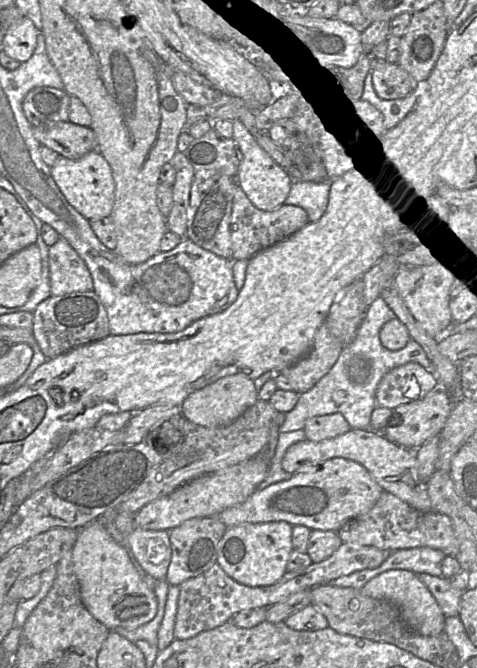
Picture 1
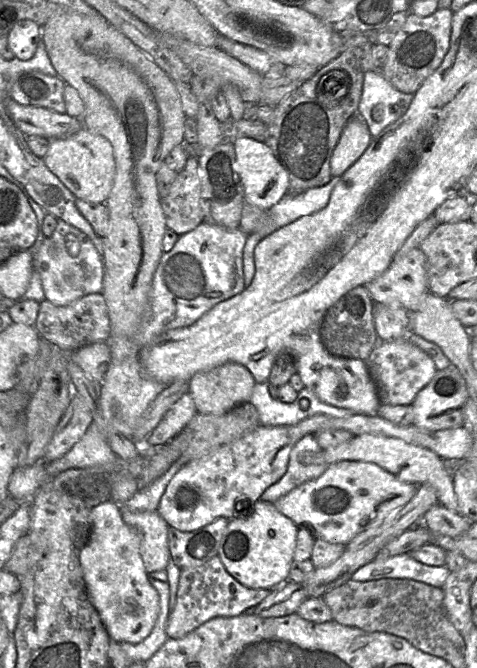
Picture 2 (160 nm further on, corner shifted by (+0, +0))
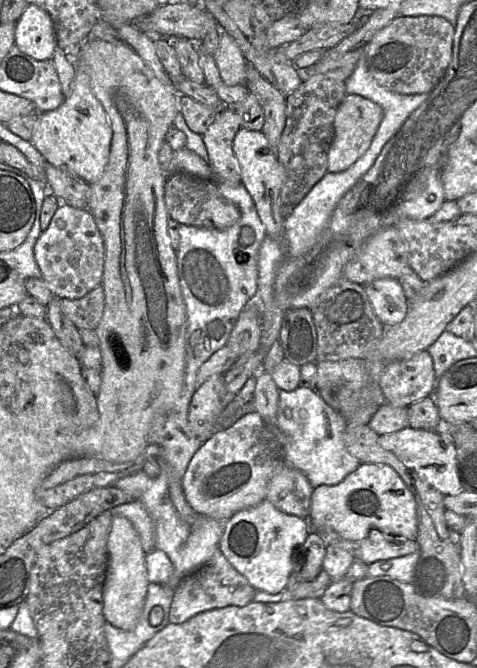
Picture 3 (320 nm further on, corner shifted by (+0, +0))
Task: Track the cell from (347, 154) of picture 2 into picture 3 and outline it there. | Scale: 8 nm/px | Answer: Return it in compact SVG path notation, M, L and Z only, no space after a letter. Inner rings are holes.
M347 94L334 118L334 136L327 157L327 172L338 173L353 165L369 148L383 117L382 109L359 95Z

